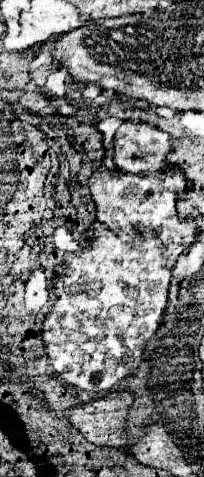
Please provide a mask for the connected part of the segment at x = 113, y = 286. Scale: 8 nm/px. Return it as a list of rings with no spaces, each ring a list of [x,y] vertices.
[[[94,222],[86,230],[90,246],[80,254],[64,256],[54,266],[56,302],[42,322],[42,340],[46,354],[60,378],[82,390],[104,392],[130,376],[142,360],[144,346],[156,334],[162,322],[172,272],[170,268],[166,268],[166,260],[160,252],[156,234],[152,230],[146,230],[146,226],[138,226],[138,232],[142,234],[144,242],[138,246],[128,246],[118,238],[118,234],[114,234],[100,222]]]

